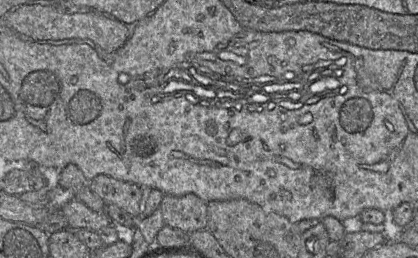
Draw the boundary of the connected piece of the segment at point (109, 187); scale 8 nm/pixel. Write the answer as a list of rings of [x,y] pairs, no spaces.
[[[97,175],[90,181],[89,188],[105,203],[112,203],[132,217],[141,218],[142,203],[147,189],[107,175]]]

